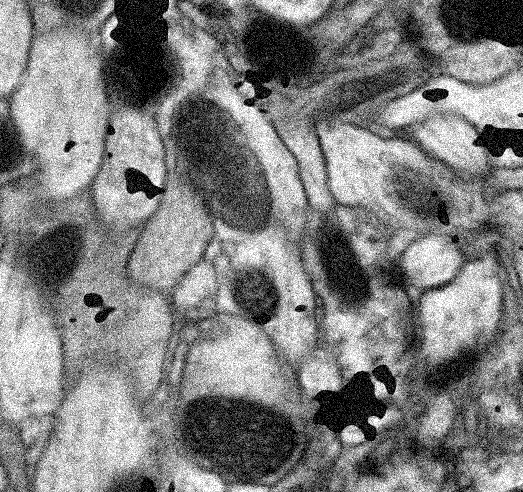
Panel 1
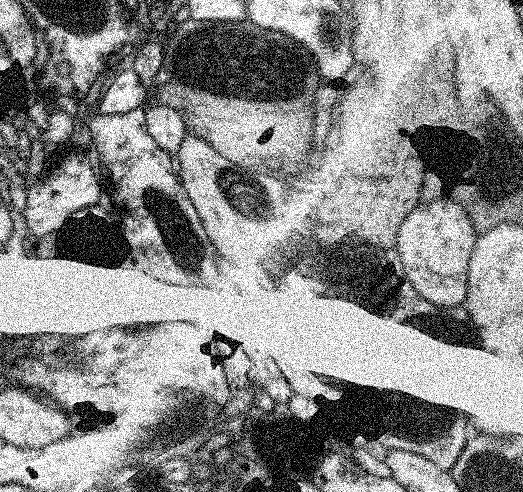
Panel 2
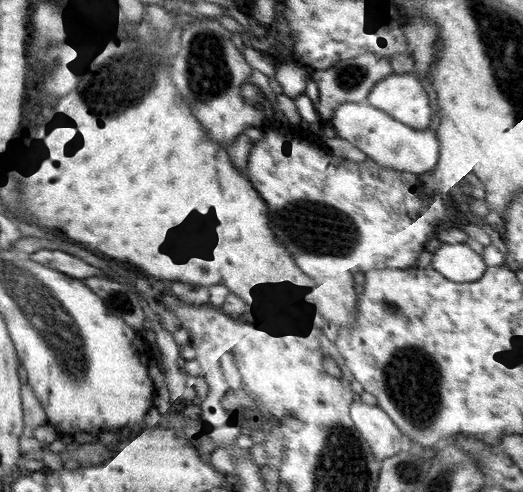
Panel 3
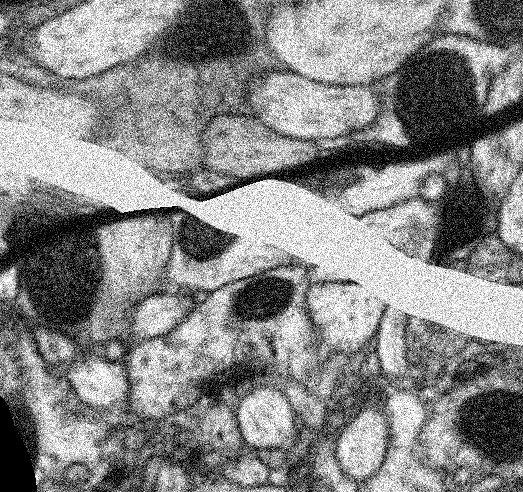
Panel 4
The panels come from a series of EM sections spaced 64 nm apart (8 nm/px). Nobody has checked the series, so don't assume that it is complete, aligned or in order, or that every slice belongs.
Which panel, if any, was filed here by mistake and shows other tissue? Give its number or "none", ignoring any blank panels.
3

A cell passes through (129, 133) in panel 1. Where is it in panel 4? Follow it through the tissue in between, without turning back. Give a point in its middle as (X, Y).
(296, 108)

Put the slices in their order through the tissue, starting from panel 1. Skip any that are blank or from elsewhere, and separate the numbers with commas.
1, 2, 4

